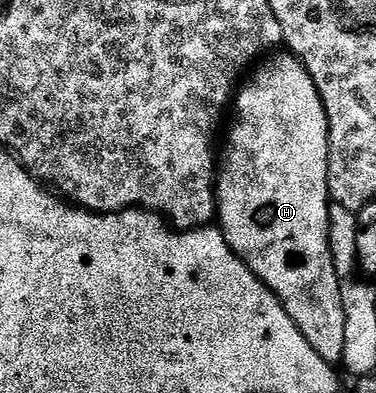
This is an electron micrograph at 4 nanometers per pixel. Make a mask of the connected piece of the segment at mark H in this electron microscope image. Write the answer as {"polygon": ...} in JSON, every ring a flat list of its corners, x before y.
{"polygon":[[284,54,285,56,270,55,262,59,260,63,252,69,251,75,240,85,239,91,235,96,235,108,237,113,233,116,233,129,229,132,229,145,225,148,225,161,222,159,217,173,217,214,216,223,219,225,222,234,225,236,227,246,235,255,247,265,256,276,259,277,279,298,283,310,299,326,299,334,311,342,311,350,319,354,329,364,340,365,341,355,345,352,345,327,350,327,351,320,345,317,345,296,341,293,341,280,337,277,337,264,333,261,333,248,329,235,329,187,327,186,327,158,329,157,329,123,327,114,323,110,323,102,319,98,319,90,307,74,307,70,298,62,296,56]]}

